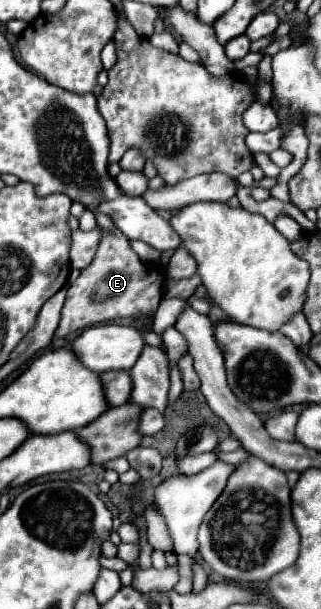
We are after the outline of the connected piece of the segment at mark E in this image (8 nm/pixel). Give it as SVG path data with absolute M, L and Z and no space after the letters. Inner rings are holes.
M96 226L96 230L100 230L102 234L98 252L92 264L84 268L80 276L68 286L66 302L62 308L62 320L56 330L58 338L116 318L132 318L132 316L150 318L154 316L162 300L160 296L160 286L164 282L162 270L154 266L154 272L148 272L148 266L132 250L130 240L122 232L118 232L118 226L114 226L112 230Z

